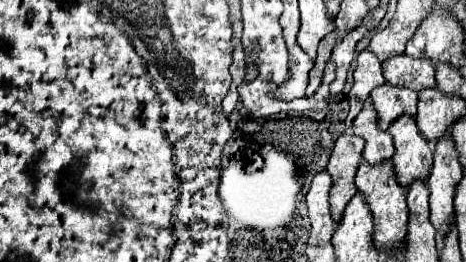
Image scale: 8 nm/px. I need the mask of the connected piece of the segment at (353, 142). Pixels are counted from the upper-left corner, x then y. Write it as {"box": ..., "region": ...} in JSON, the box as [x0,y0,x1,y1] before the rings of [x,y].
{"box":[329,132,365,222],"region":[[[345,132],[335,142],[333,154],[329,158],[329,176],[333,180],[329,204],[335,222],[341,222],[341,212],[345,212],[345,204],[349,204],[349,200],[357,194],[353,178],[361,164],[363,144],[365,144],[363,138],[355,136],[353,132]]]}

